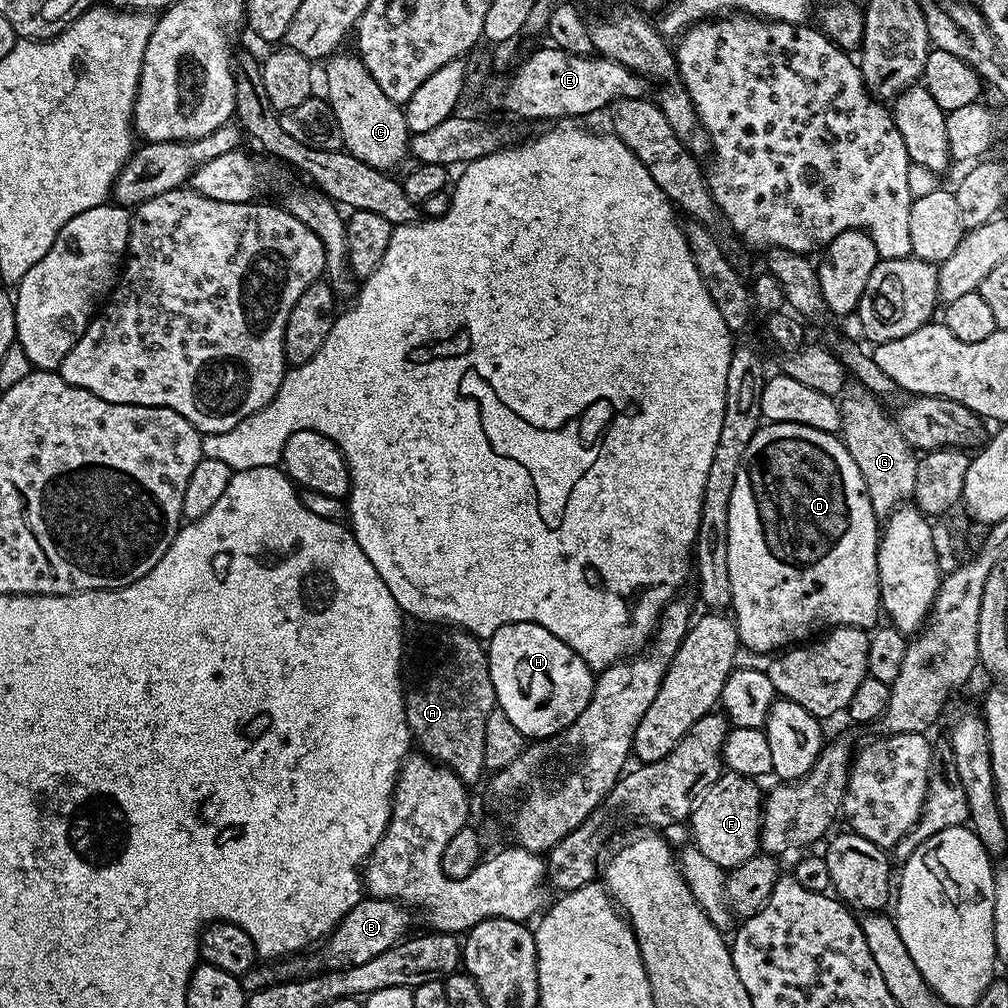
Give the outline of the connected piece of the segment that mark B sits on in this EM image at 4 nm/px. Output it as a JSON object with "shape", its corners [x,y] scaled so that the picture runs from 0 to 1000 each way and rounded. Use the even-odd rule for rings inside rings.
{"shape":[[[358,891],[325,926],[319,937],[321,948],[325,952],[330,952],[333,955],[330,957],[333,958],[367,954],[367,950],[375,950],[379,942],[387,942],[387,938],[397,936],[406,928],[408,908],[410,909],[410,906],[402,898],[394,897],[392,893]]]}

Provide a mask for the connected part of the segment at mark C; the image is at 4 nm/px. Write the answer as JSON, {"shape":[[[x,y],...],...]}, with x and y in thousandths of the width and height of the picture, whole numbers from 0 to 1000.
{"shape":[[[330,54],[320,61],[321,87],[325,104],[335,117],[335,129],[339,129],[340,150],[357,158],[364,165],[389,169],[406,154],[407,132],[400,106],[394,100],[379,93],[379,85],[371,81],[367,69],[357,61],[356,55]]]}

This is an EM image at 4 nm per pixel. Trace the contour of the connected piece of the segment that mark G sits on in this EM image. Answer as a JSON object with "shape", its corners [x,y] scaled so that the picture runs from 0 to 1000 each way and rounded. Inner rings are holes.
{"shape":[[[848,379],[837,382],[831,394],[835,410],[835,436],[847,462],[859,478],[863,502],[870,514],[880,514],[887,505],[905,496],[910,449],[893,430],[888,416],[873,406],[874,398],[859,383]]]}

